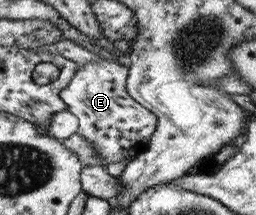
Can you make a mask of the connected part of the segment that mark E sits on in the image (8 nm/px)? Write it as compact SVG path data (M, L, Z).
M117 61L85 62L75 70L69 84L59 92L66 110L77 118L77 134L97 150L95 156L103 168L108 163L121 161L123 157L133 159L145 151L155 131L157 117L129 97L126 91L127 74L128 68Z

